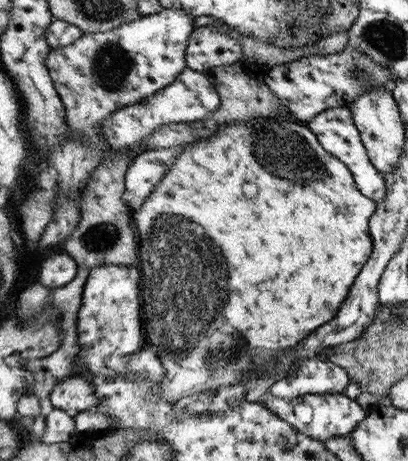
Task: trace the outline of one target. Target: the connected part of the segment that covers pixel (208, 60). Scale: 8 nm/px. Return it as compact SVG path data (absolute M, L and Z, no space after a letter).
M215 26L197 27L188 39L187 67L197 72L205 72L214 66L231 65L242 57L237 40Z

